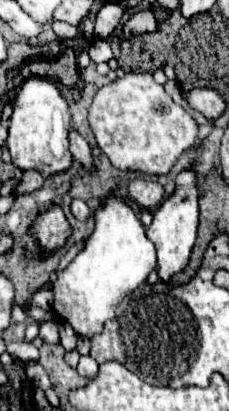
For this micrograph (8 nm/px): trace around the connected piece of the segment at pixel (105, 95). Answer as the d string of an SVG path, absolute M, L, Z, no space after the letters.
M125 73L113 83L103 85L89 107L89 125L97 139L97 145L109 157L109 161L121 171L141 171L145 175L165 175L177 163L181 153L189 149L199 133L197 121L167 95L163 85L155 83L153 73Z

